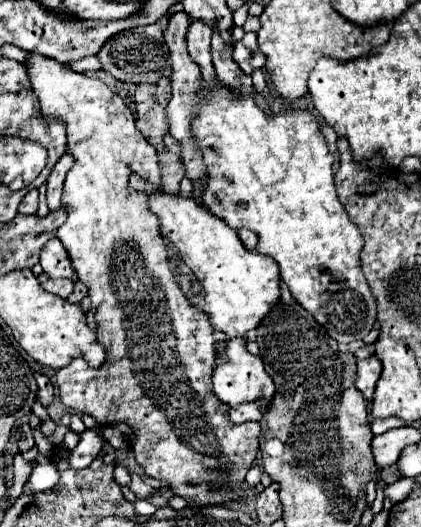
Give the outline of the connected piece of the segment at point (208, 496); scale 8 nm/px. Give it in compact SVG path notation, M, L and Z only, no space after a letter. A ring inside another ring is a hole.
M28 53L26 71L40 101L44 119L58 119L66 123L68 153L74 155L74 165L64 183L62 207L68 217L58 229L58 239L66 247L78 279L88 287L92 305L98 309L98 341L106 347L108 355L100 369L90 369L84 359L74 359L68 367L60 369L56 373L60 401L78 413L92 415L98 425L118 425L146 475L166 481L170 491L180 497L188 497L192 507L220 505L240 497L242 491L236 485L244 481L258 455L260 423L232 425L228 419L230 407L216 399L212 391L212 367L216 363L214 329L208 317L188 303L174 273L170 271L166 255L168 245L158 231L158 217L150 211L148 193L132 191L128 187L130 175L136 173L144 177L144 181L152 183L156 191L162 191L154 147L136 129L134 115L124 99L100 79L76 73L40 53ZM220 479L226 481L228 491L210 489L210 485Z

